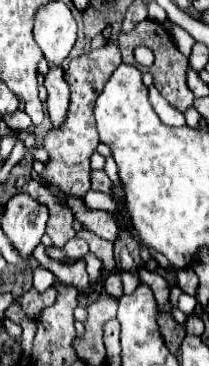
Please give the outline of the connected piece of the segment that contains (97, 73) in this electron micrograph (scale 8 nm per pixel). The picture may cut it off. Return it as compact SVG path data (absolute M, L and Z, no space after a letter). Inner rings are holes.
M105 44L99 50L91 50L79 58L73 58L69 62L69 68L65 70L65 82L71 88L71 104L69 104L69 120L65 120L65 128L61 132L51 130L45 136L45 150L49 152L49 164L45 164L43 178L51 182L51 190L59 194L63 200L67 194L73 194L77 198L85 196L85 192L91 190L91 168L89 160L99 144L99 136L95 130L95 118L93 118L93 106L97 96L103 92L105 80L109 80L113 68L121 64L121 52L117 44Z

